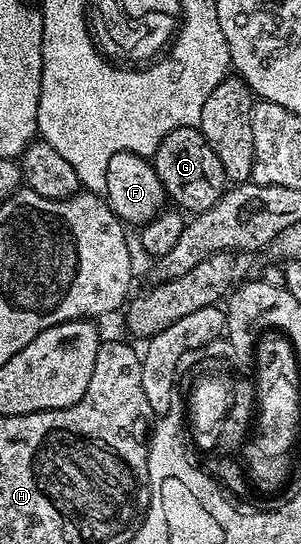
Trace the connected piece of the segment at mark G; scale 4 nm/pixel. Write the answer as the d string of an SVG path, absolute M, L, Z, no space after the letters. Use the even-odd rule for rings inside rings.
M177 127L169 131L155 149L152 162L166 191L167 200L183 212L197 213L212 209L212 205L216 205L216 201L220 201L222 194L228 190L220 157L212 153L212 145L208 145L197 127Z

